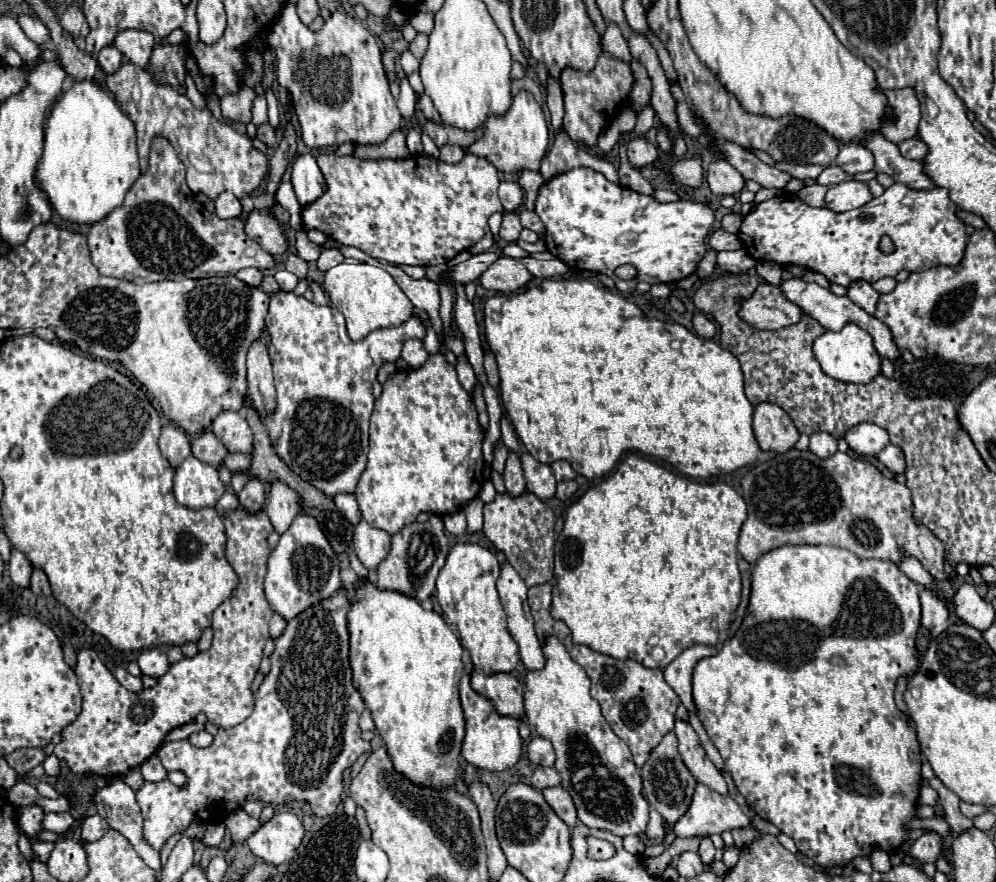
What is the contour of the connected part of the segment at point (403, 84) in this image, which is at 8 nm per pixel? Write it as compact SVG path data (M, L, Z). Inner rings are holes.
M408 79L400 81L400 97L398 97L398 109L402 113L402 117L412 117L414 115L414 91L408 83Z

